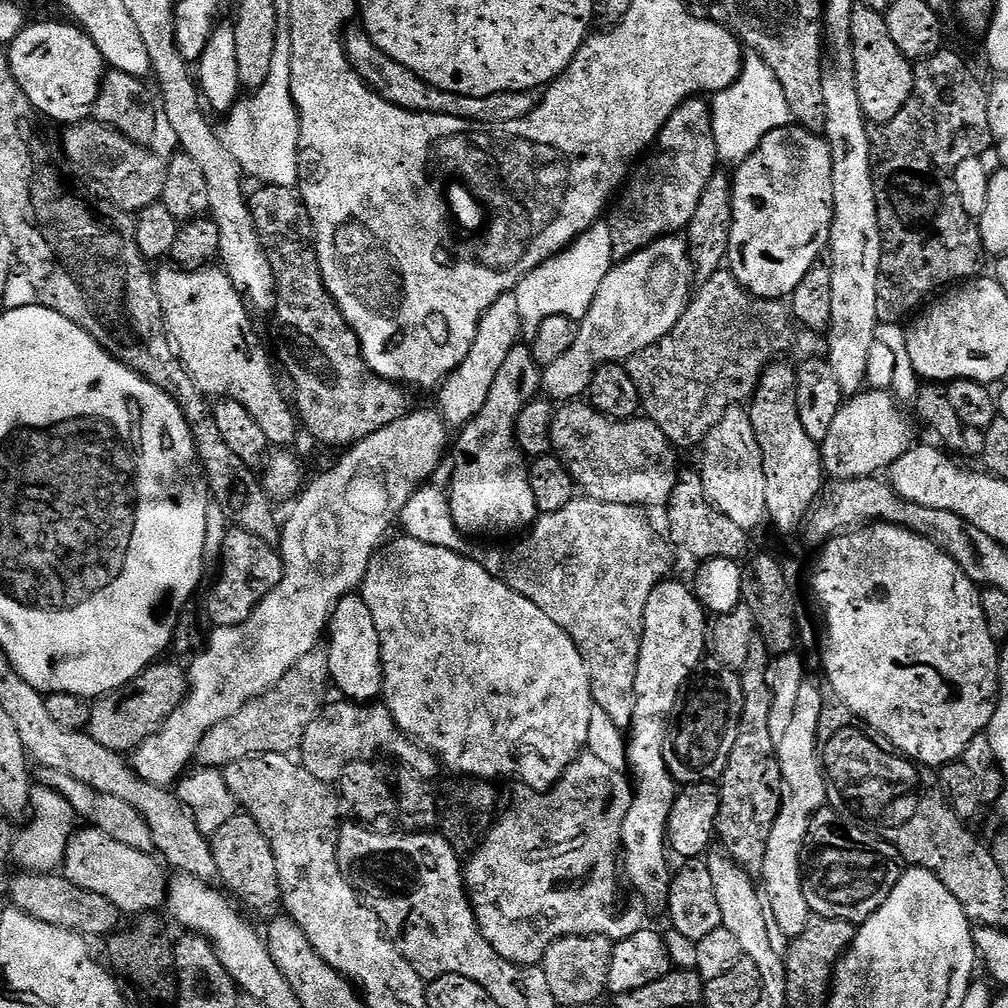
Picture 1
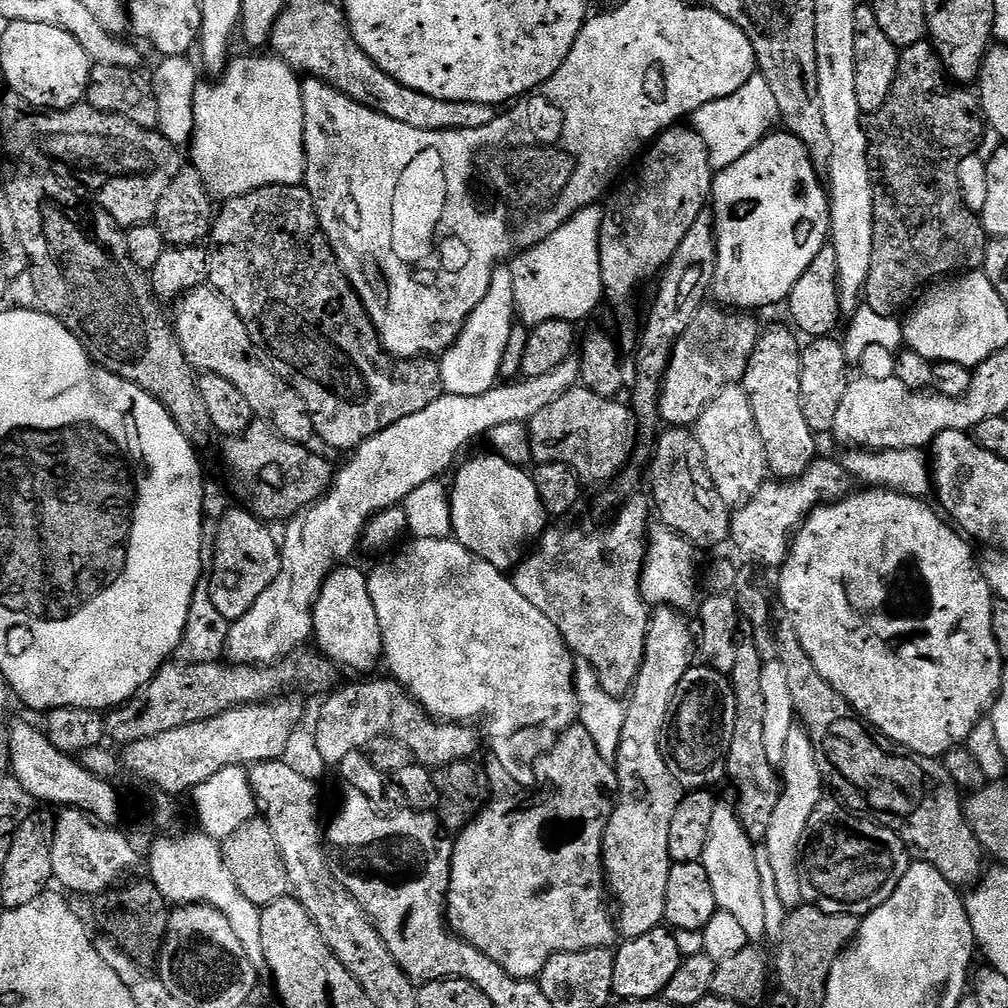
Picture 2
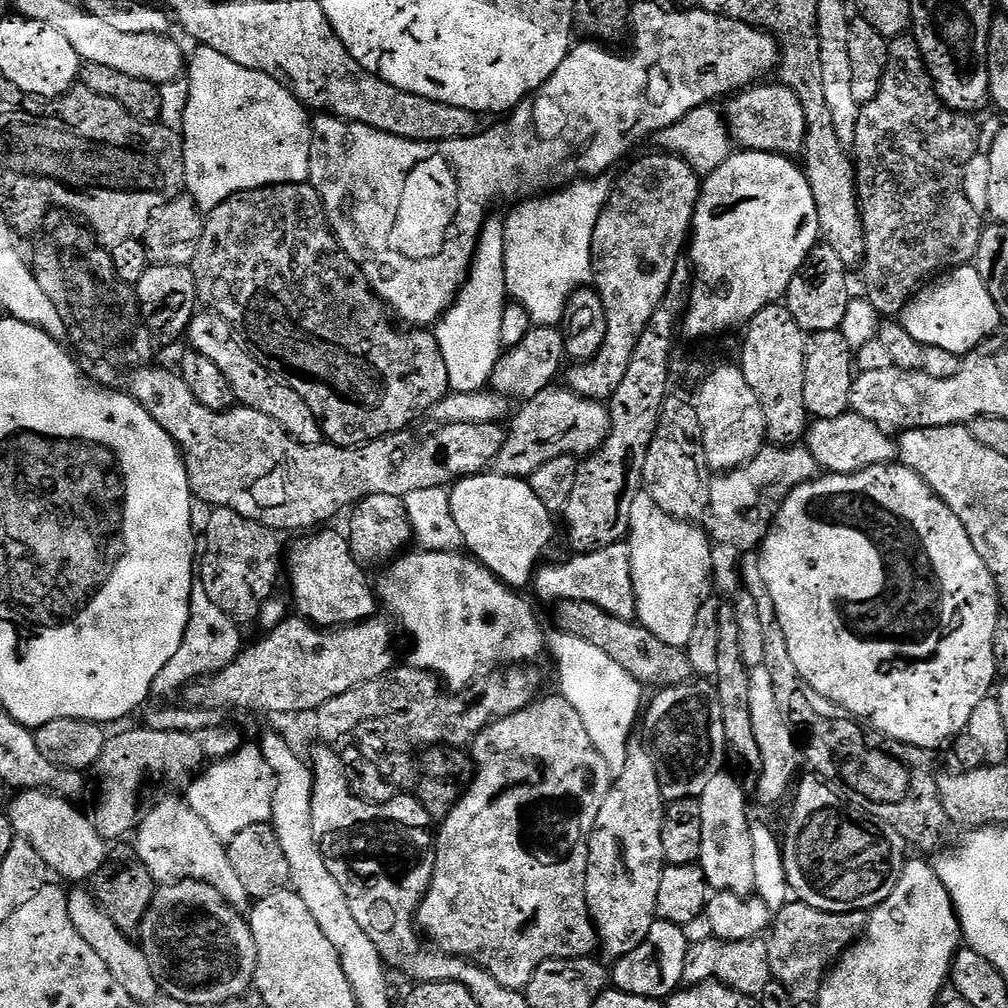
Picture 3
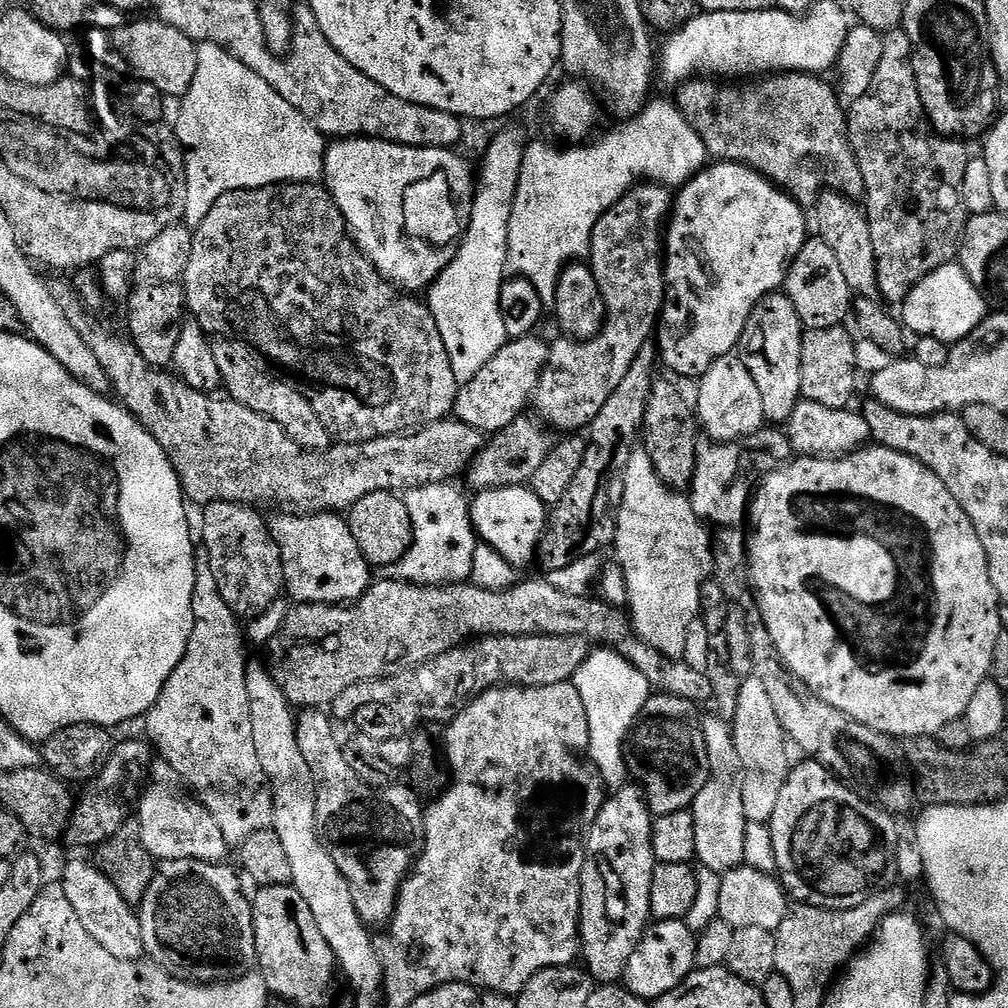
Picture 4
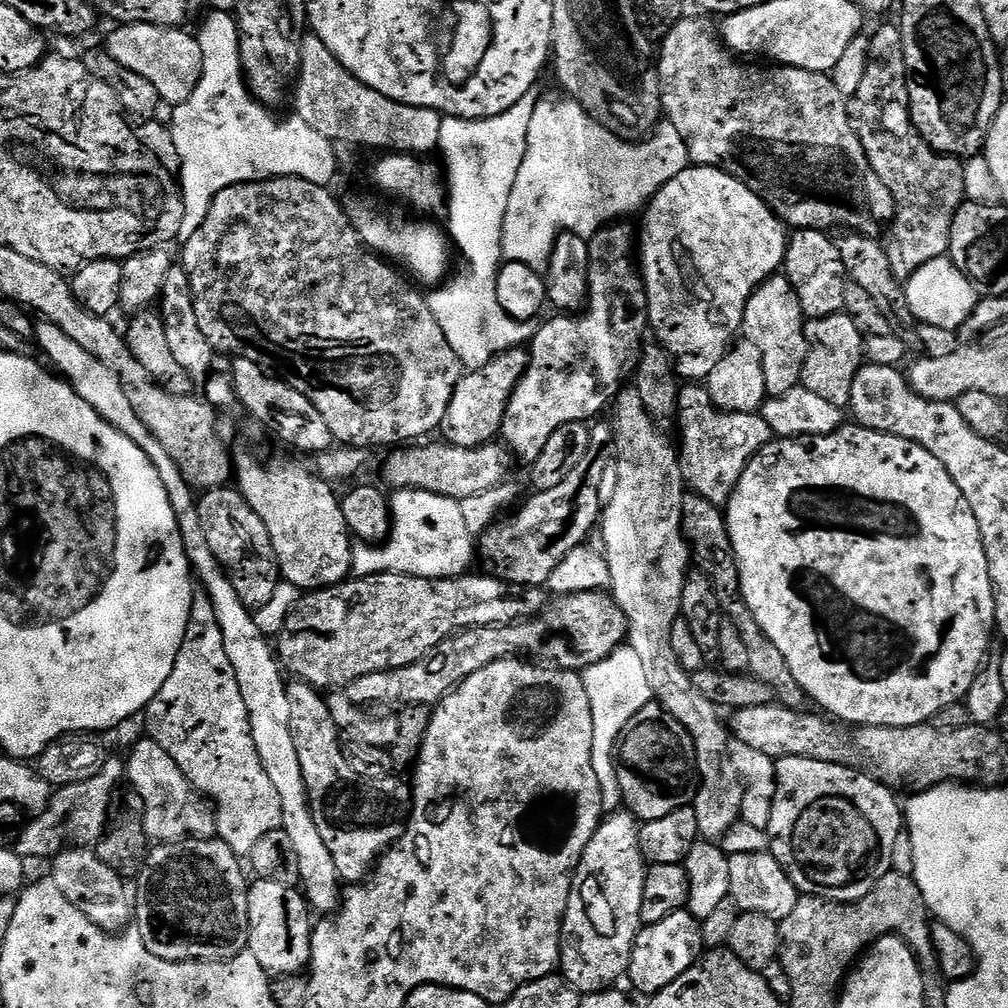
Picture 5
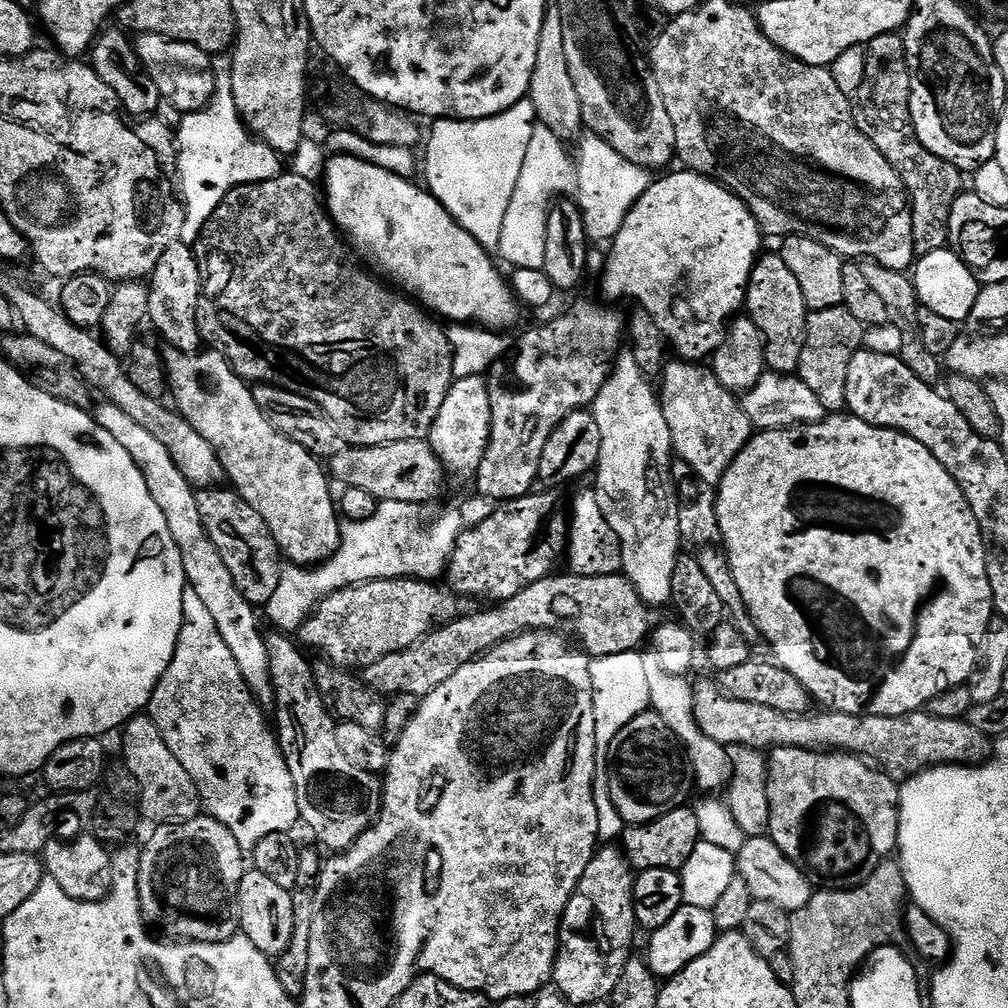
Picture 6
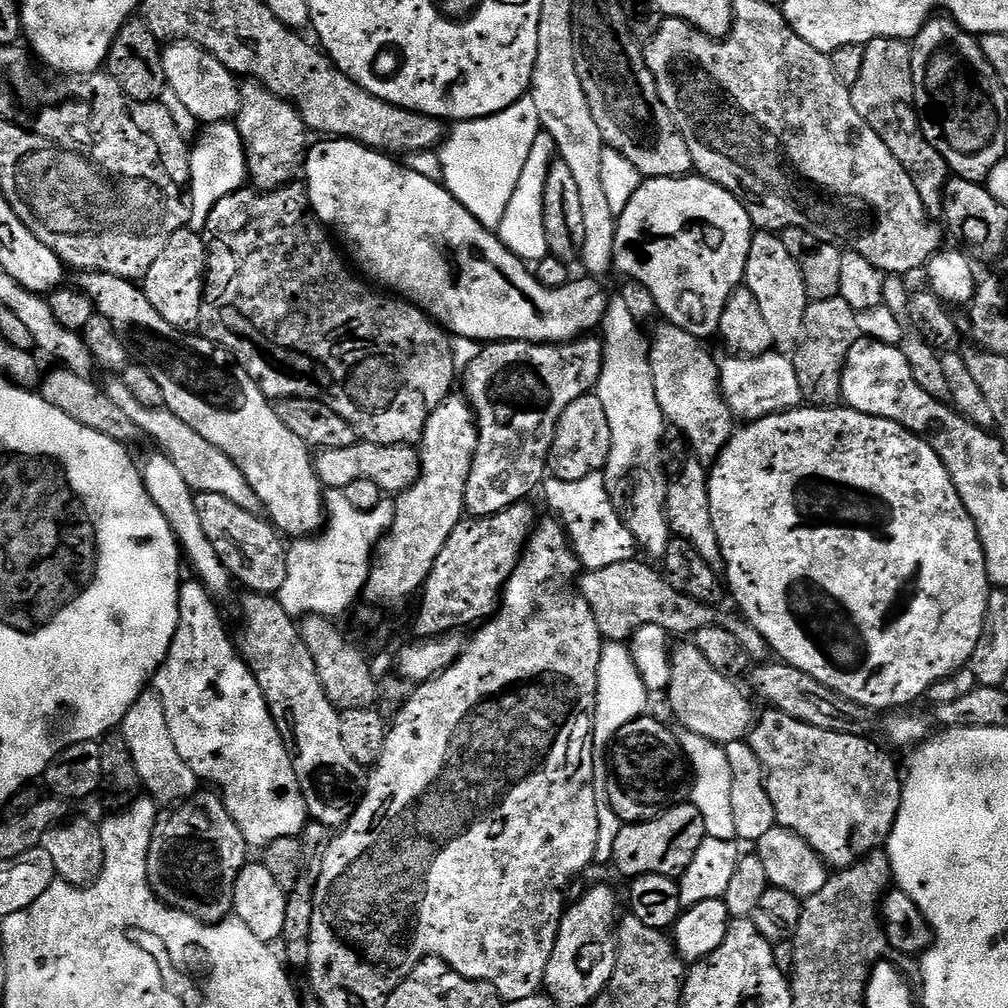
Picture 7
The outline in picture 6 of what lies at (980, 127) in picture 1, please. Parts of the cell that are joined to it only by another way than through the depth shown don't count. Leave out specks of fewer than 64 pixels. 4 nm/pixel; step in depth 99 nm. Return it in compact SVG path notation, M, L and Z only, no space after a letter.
M887 32L878 38L874 38L866 46L868 57L866 58L866 79L855 94L854 104L858 109L856 125L874 146L878 146L880 153L887 158L890 166L902 178L904 189L908 191L908 198L912 201L912 225L914 226L914 238L916 247L920 250L942 248L948 244L948 223L950 222L950 210L962 191L962 173L950 162L930 154L922 142L918 142L916 131L912 125L910 114L910 70L904 60L906 46L903 35Z

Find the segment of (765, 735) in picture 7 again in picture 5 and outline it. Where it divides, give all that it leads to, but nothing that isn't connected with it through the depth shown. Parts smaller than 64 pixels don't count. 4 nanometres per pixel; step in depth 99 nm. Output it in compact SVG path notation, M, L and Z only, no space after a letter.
M782 757L776 760L776 797L774 798L774 810L770 814L770 822L767 826L768 833L768 851L771 852L772 856L778 862L778 866L782 866L782 870L786 870L786 874L790 878L790 882L794 882L794 886L796 887L797 892L805 895L805 896L817 896L818 898L822 898L823 900L837 900L838 902L842 902L843 904L849 904L850 902L854 902L858 898L866 898L866 894L870 894L870 890L874 890L874 886L878 886L878 882L882 882L882 878L886 878L886 874L888 872L893 871L894 864L892 864L892 859L896 856L896 843L899 842L900 836L902 840L902 833L906 828L906 816L902 811L902 804L899 804L896 801L897 793L886 787L881 780L876 780L872 776L866 775L864 772L860 772L856 768L847 768L846 766L842 766L841 764L835 764L834 762L818 762L814 758L802 758L802 757Z

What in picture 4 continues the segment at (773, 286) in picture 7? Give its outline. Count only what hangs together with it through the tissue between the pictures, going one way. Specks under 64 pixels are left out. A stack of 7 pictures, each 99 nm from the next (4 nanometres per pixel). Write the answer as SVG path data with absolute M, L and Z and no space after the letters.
M780 290L760 299L746 322L738 355L758 386L764 419L769 425L787 425L794 406L798 406L802 399L802 342L805 331L798 318L798 310L794 310L794 302L790 302L790 298Z

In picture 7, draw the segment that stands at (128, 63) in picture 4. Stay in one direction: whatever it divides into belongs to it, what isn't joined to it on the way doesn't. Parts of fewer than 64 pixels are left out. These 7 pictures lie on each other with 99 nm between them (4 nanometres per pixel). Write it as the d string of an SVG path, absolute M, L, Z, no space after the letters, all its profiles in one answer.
M173 40L163 49L160 66L165 85L178 94L179 101L201 125L231 121L239 112L240 84L237 77L202 46L189 40Z

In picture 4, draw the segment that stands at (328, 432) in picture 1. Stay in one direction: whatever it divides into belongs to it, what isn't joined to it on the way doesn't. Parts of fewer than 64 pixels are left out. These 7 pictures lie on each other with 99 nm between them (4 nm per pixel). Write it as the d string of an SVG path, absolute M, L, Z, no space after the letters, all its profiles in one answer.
M319 183L271 184L261 188L239 188L222 194L222 198L214 202L210 214L206 214L201 224L195 225L190 262L184 271L182 283L187 311L200 329L208 333L209 337L238 340L248 345L275 375L287 384L293 384L310 402L310 406L314 406L314 414L322 418L322 426L326 426L333 441L361 444L383 436L408 434L426 424L445 419L455 409L458 381L450 366L450 354L446 354L446 342L442 342L442 334L438 330L436 319L432 317L431 308L427 303L420 301L419 304L415 295L401 294L396 285L391 284L365 258L364 251L352 239L348 223L342 218L332 195Z

